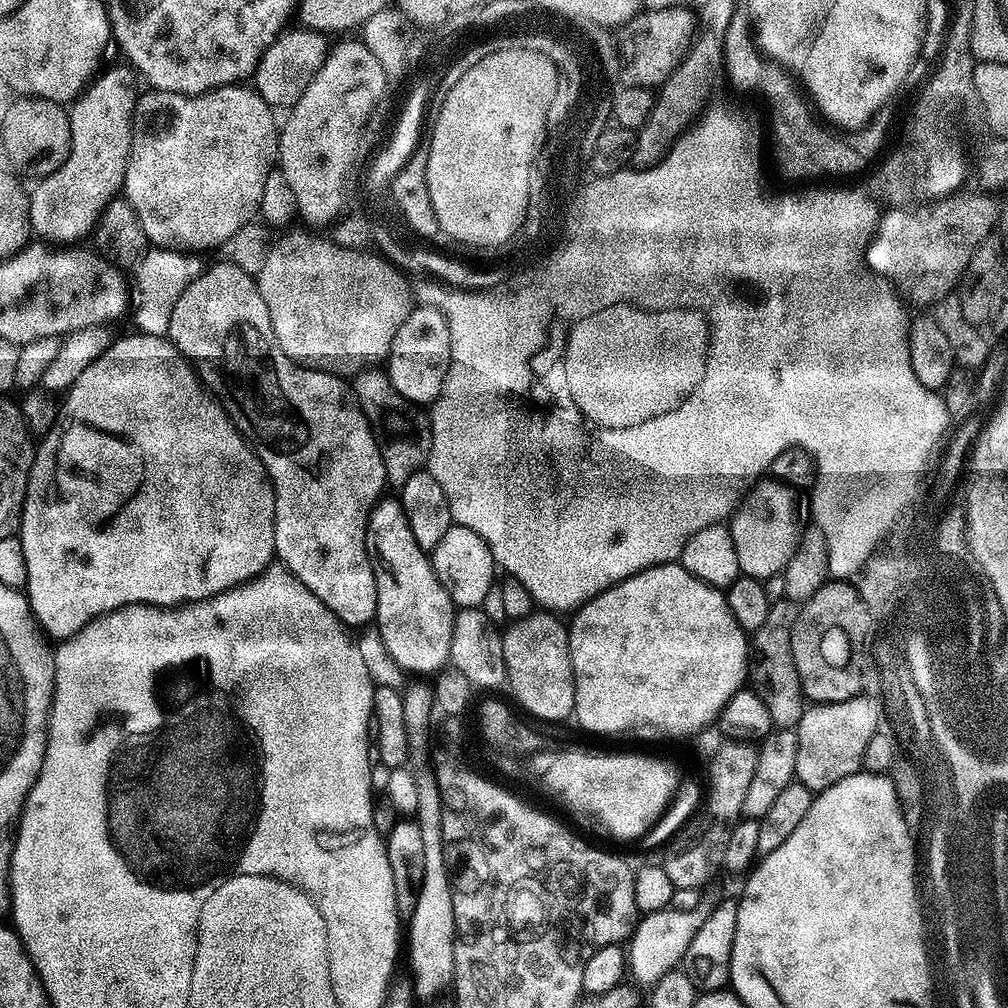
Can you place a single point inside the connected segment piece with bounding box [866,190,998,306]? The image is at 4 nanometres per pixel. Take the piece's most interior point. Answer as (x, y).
(923, 265)

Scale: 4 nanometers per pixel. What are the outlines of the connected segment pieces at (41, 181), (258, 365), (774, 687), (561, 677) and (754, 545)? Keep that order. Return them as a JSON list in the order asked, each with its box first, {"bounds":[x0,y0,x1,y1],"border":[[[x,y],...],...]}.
[{"bounds":[28,67,138,246],"border":[[[131,67],[112,68],[103,71],[89,83],[88,87],[76,97],[68,113],[70,122],[70,154],[58,170],[49,176],[41,176],[30,188],[28,198],[28,223],[31,231],[36,232],[41,241],[52,246],[72,246],[83,236],[91,237],[104,208],[113,198],[121,195],[124,175],[128,165],[128,155],[132,145],[132,112],[136,108],[138,88],[132,85],[134,72]]]},{"bounds":[167,262,389,626],"border":[[[227,262],[219,263],[214,265],[209,272],[208,269],[201,271],[200,275],[190,282],[190,286],[182,290],[170,314],[167,339],[171,340],[181,356],[192,365],[208,391],[220,401],[220,405],[226,409],[228,417],[236,423],[237,430],[251,444],[266,470],[268,480],[274,490],[274,542],[279,563],[290,569],[298,578],[298,582],[302,582],[302,586],[306,586],[306,590],[310,590],[310,594],[314,594],[314,598],[322,601],[346,626],[371,625],[376,619],[376,583],[372,563],[368,557],[366,530],[368,529],[368,516],[372,513],[377,500],[385,495],[384,484],[389,483],[386,466],[382,462],[380,453],[381,441],[376,440],[375,434],[372,433],[375,432],[374,426],[361,410],[360,404],[352,394],[351,387],[341,377],[332,372],[321,372],[318,368],[298,364],[278,346],[278,338],[274,338],[274,326],[270,326],[270,310],[266,310],[266,302],[262,302],[262,294],[258,290],[254,277],[246,274],[246,270],[238,270],[238,266]]]},{"bounds":[750,598,806,729],"border":[[[787,598],[775,601],[770,606],[770,614],[766,614],[766,622],[762,622],[762,626],[750,636],[750,688],[762,698],[766,710],[770,710],[776,728],[795,729],[806,707],[792,653],[792,628],[799,616],[797,601]]]},{"bounds":[502,610,576,722],"border":[[[534,610],[526,618],[521,620],[511,621],[507,626],[508,629],[503,629],[502,632],[502,654],[504,655],[504,675],[506,677],[507,687],[512,687],[512,692],[516,695],[516,700],[529,712],[532,716],[537,716],[537,721],[551,721],[551,722],[564,722],[568,716],[573,715],[576,707],[576,678],[572,675],[572,659],[570,658],[570,646],[568,645],[568,630],[565,621],[559,615],[553,614],[547,610]]]},{"bounds":[730,478,802,581],"border":[[[777,478],[757,479],[745,491],[730,517],[734,550],[738,554],[738,566],[743,575],[764,581],[767,576],[783,573],[802,531],[802,524],[796,521],[795,495],[797,493],[789,485]]]}]

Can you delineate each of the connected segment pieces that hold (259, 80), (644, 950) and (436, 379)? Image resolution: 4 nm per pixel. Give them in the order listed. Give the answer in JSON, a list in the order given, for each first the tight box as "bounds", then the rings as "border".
[{"bounds":[254,26,330,110],"border":[[[303,26],[294,28],[280,33],[280,37],[271,44],[256,67],[254,87],[262,99],[276,110],[291,109],[298,98],[302,98],[306,86],[310,86],[310,82],[330,55],[330,43],[327,40],[329,37],[323,31]]]},{"bounds":[626,898,713,986],"border":[[[701,898],[692,910],[667,907],[641,915],[636,931],[626,944],[626,964],[631,975],[633,972],[640,983],[651,986],[658,982],[658,978],[662,978],[662,974],[673,971],[683,961],[690,942],[694,942],[694,934],[698,934],[698,929],[702,927],[702,922],[706,922],[713,907],[713,901]]]},{"bounds":[386,306,451,405],"border":[[[431,306],[413,307],[406,322],[398,326],[398,334],[394,334],[394,342],[388,351],[386,371],[394,390],[398,390],[409,405],[435,404],[451,361],[450,326],[444,315]]]}]

